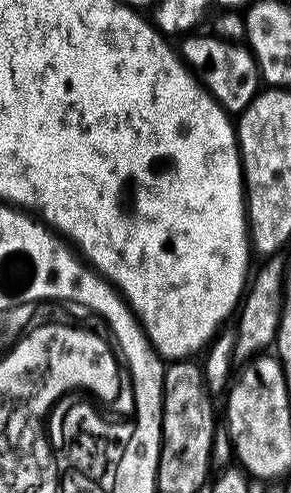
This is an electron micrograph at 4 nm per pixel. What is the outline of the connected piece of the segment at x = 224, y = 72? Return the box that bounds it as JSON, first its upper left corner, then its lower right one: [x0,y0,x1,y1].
[179,33,258,113]

